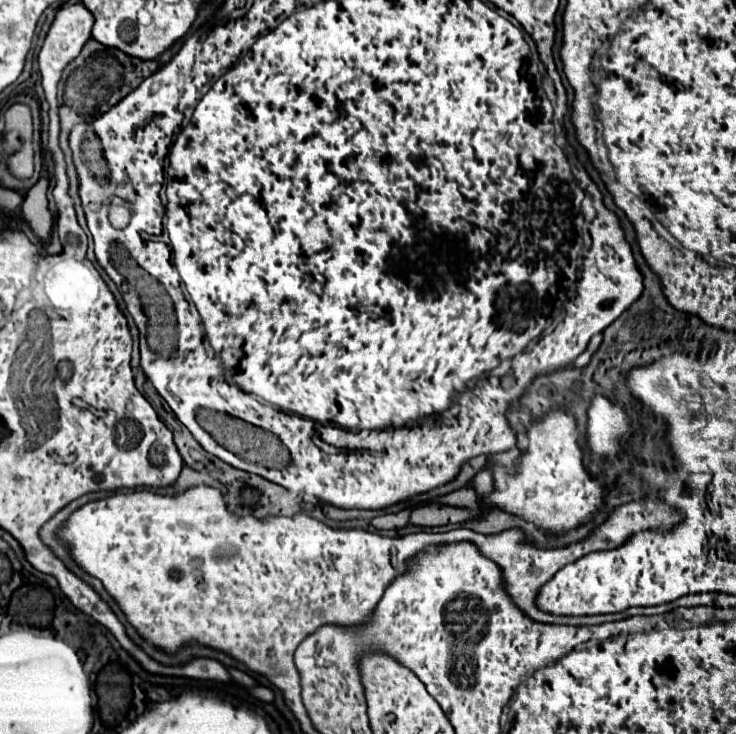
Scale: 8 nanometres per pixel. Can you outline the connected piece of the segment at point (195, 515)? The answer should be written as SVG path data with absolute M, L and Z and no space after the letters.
M200 485L200 487L194 487L194 489L188 489L184 491L182 495L176 495L176 497L164 497L164 495L156 495L156 493L150 493L150 491L138 491L138 493L116 493L116 495L110 495L106 499L98 499L98 501L92 501L92 503L86 503L84 507L80 507L76 513L70 515L70 519L66 521L66 525L62 527L60 531L60 539L62 543L66 543L72 551L72 557L78 561L78 565L88 571L90 575L98 577L106 591L116 599L116 603L120 605L120 609L126 613L128 621L138 629L138 633L152 641L154 645L166 649L166 651L176 651L180 645L188 643L188 641L200 641L202 645L210 645L214 649L220 649L220 651L226 651L230 653L232 657L240 659L248 669L252 669L254 673L262 673L266 675L278 689L282 689L282 693L300 693L300 675L298 675L298 669L294 665L294 651L296 647L300 645L300 641L314 633L314 629L318 629L320 625L324 623L362 623L368 619L368 615L372 613L374 609L374 603L378 603L378 597L382 597L388 581L392 581L398 573L404 571L404 561L412 555L416 555L418 551L422 551L426 545L430 543L454 543L454 541L474 541L482 553L486 553L486 557L490 557L492 561L496 561L498 565L502 565L502 571L506 575L506 589L510 589L510 595L514 597L514 601L518 601L518 605L522 605L522 609L526 609L526 615L534 617L536 621L550 621L550 623L562 623L562 617L560 615L550 615L550 613L544 613L542 609L538 609L536 605L536 599L538 599L538 593L542 589L542 585L546 585L556 573L558 569L562 569L566 563L572 563L576 561L578 557L586 555L586 553L592 553L592 551L598 551L598 549L612 549L614 545L622 545L622 541L626 541L626 537L630 537L630 533L636 533L636 531L644 531L644 529L650 529L650 525L670 525L670 521L678 521L678 517L674 517L674 513L670 513L670 509L662 509L662 505L654 505L654 501L632 501L632 503L626 503L626 505L620 505L620 507L614 507L606 521L600 523L596 527L594 533L590 533L586 539L582 541L576 541L576 543L570 543L566 547L560 547L560 549L540 549L536 547L534 543L526 541L526 533L518 527L512 527L512 529L506 529L498 535L482 535L482 533L476 533L472 529L452 529L452 531L446 531L446 533L410 533L410 535L404 535L404 537L382 537L378 533L370 533L370 531L364 531L364 529L332 529L328 525L324 525L322 521L318 519L312 519L308 515L296 515L296 517L268 517L264 521L260 519L254 519L254 517L234 517L226 511L226 505L224 505L224 499L220 495L220 491L212 489L212 487L206 487L206 485Z

